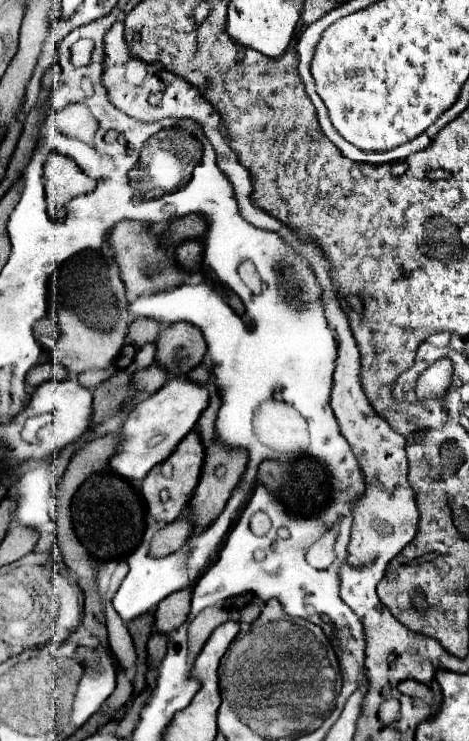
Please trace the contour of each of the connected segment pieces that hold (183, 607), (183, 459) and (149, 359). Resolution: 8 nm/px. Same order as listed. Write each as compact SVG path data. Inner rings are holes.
M181 589L165 597L165 601L161 601L155 611L155 631L167 635L179 629L189 615L189 605L191 605L191 589Z
M189 433L189 437L185 437L185 441L181 441L181 445L177 445L177 449L171 457L171 477L165 477L161 473L161 465L157 465L157 469L153 469L149 473L149 477L145 477L143 491L145 491L145 495L151 493L151 499L155 499L155 501L149 501L149 503L155 505L153 511L155 511L157 521L169 523L169 521L175 521L183 513L183 509L187 507L187 503L193 495L193 489L199 481L201 463L203 463L203 445L201 445L197 433Z
M149 343L149 345L143 345L137 355L135 355L135 361L133 361L133 367L135 369L145 369L149 365L153 365L153 355L155 355L155 345Z

